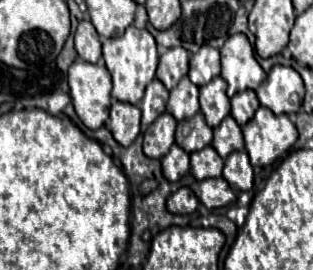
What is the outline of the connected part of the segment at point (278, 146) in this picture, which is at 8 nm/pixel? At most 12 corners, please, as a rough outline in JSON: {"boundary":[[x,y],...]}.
{"boundary":[[261,106],[243,138],[251,164],[269,166],[297,142],[285,114]]}

